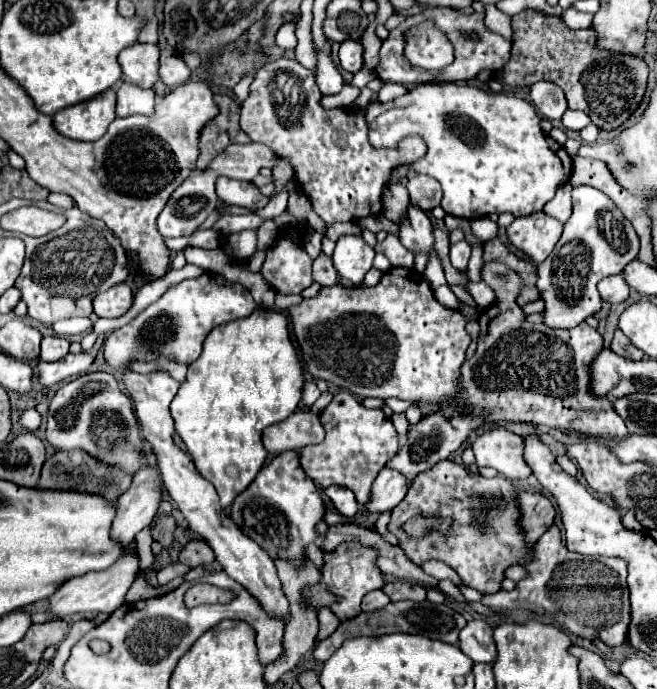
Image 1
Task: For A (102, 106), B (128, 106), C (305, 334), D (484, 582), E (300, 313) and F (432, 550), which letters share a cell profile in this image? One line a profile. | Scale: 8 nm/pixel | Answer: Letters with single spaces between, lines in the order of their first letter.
A
B
C E
D F

